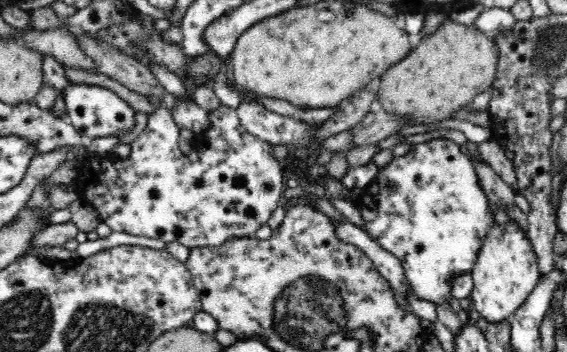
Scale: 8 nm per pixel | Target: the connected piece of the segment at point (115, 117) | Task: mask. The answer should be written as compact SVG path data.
M47 55L44 58L42 72L44 83L53 87L57 96L63 97L68 111L67 121L86 141L96 137L121 137L134 124L136 111L127 102L108 88L69 81L63 66L54 57Z

